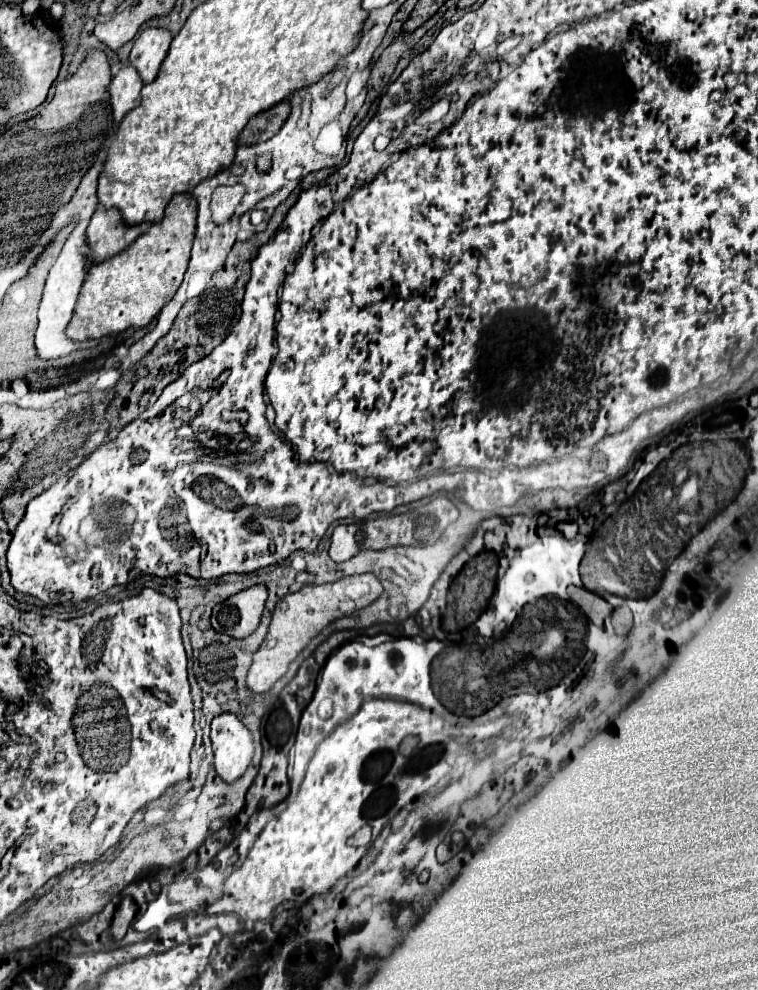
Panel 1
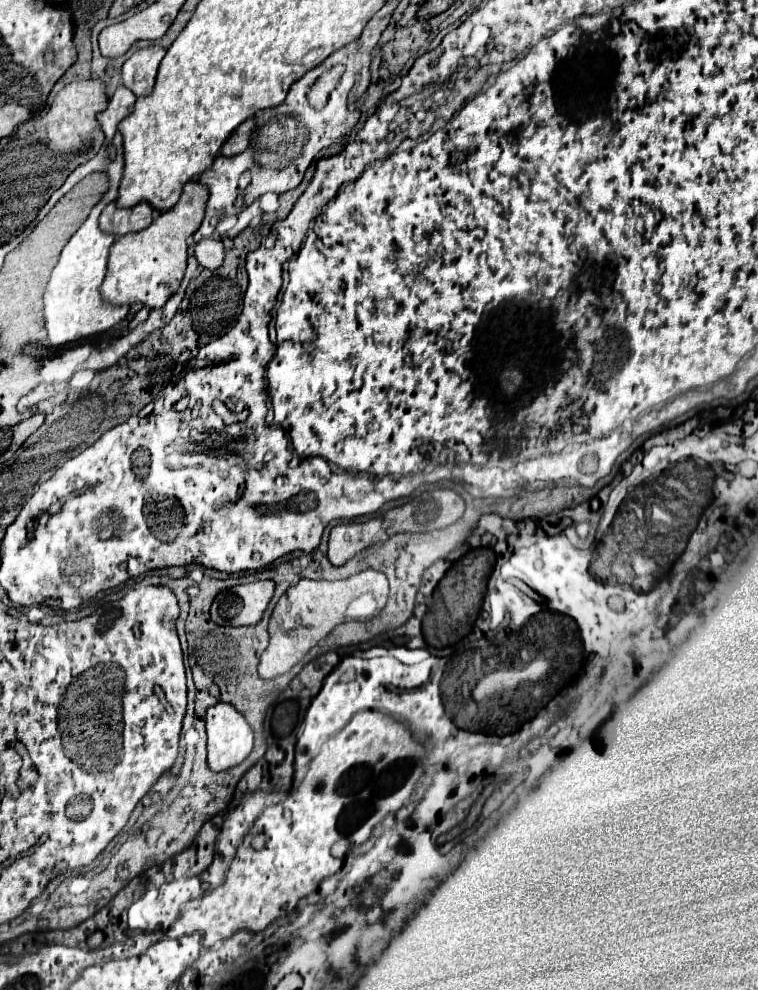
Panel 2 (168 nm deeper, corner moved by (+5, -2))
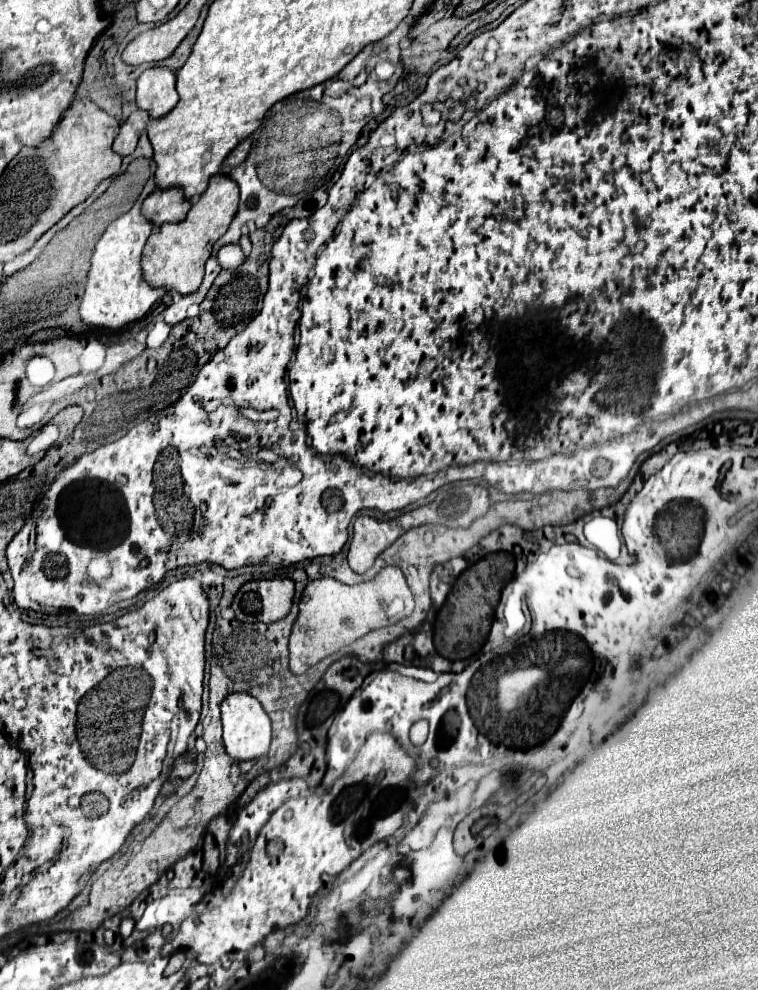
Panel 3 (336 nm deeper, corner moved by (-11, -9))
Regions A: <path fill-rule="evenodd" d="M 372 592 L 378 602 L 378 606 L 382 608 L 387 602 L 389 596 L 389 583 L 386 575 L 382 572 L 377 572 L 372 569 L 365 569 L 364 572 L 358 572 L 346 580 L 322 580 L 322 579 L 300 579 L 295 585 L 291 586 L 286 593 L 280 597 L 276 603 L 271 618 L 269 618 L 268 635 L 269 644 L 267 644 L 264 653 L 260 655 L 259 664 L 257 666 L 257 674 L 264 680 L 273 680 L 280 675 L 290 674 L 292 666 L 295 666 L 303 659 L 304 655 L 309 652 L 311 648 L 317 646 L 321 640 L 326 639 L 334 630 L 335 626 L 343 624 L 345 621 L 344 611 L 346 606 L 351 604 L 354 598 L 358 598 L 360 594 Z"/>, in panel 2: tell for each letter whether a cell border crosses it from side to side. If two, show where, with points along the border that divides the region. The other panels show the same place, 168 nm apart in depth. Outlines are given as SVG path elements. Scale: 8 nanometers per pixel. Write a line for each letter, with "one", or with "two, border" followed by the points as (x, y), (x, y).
A: one

